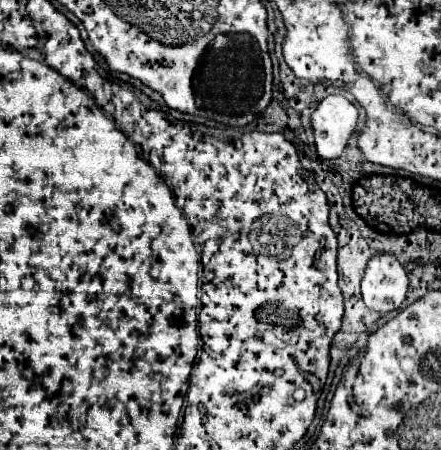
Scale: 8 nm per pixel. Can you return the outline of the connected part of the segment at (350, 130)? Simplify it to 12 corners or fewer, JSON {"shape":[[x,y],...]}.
{"shape":[[325,97],[311,115],[317,155],[337,159],[359,109]]}

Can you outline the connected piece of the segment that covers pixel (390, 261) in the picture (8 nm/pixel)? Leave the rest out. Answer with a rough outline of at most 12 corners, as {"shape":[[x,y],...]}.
{"shape":[[373,255],[361,281],[365,305],[399,309],[409,279],[395,255]]}

